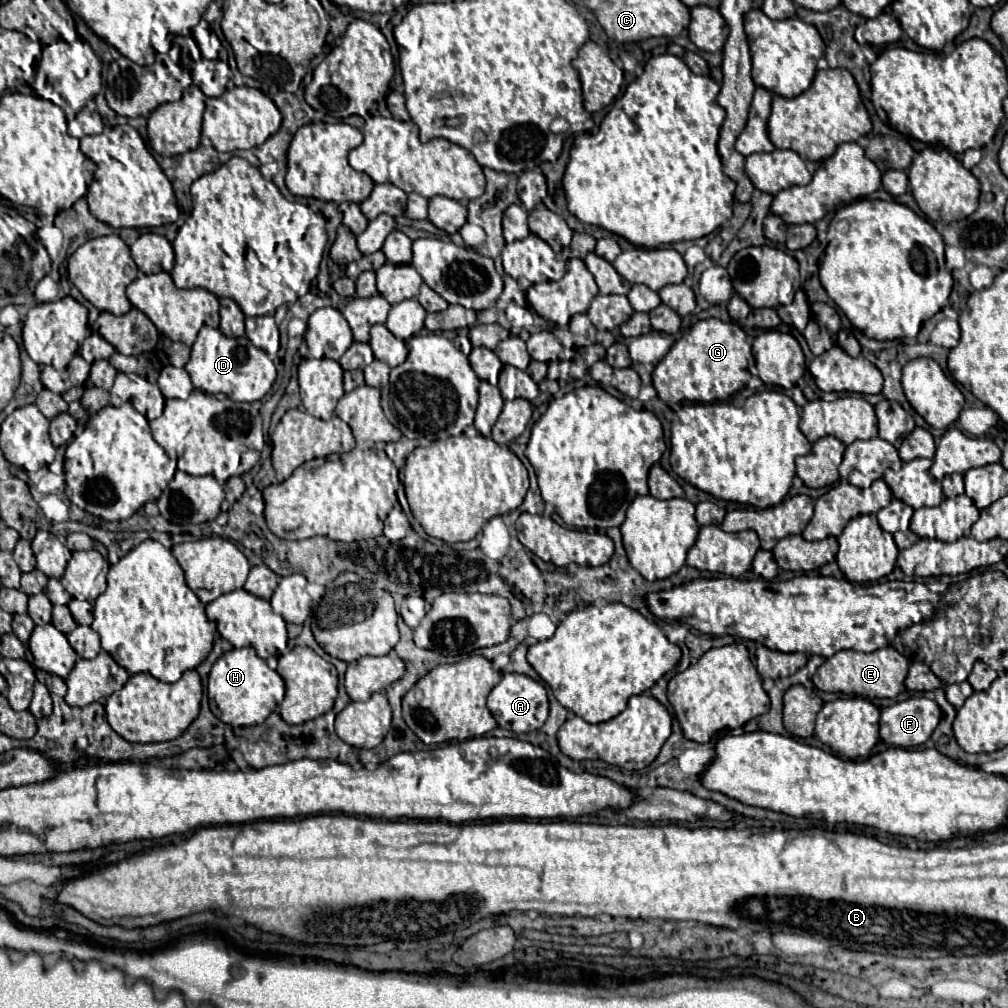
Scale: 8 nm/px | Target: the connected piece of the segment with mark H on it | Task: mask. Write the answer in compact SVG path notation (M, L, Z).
M233 648L225 652L211 668L207 685L208 697L215 700L221 710L221 722L229 726L255 726L263 724L265 718L281 704L285 694L283 678L267 666L257 652L247 648Z

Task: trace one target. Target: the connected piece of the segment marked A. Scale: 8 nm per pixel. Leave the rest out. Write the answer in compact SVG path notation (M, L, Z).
M503 674L501 682L491 690L491 694L487 698L487 706L493 714L493 718L497 720L497 724L515 734L533 732L533 730L541 728L545 724L547 712L549 712L549 700L547 700L545 686L525 674Z

